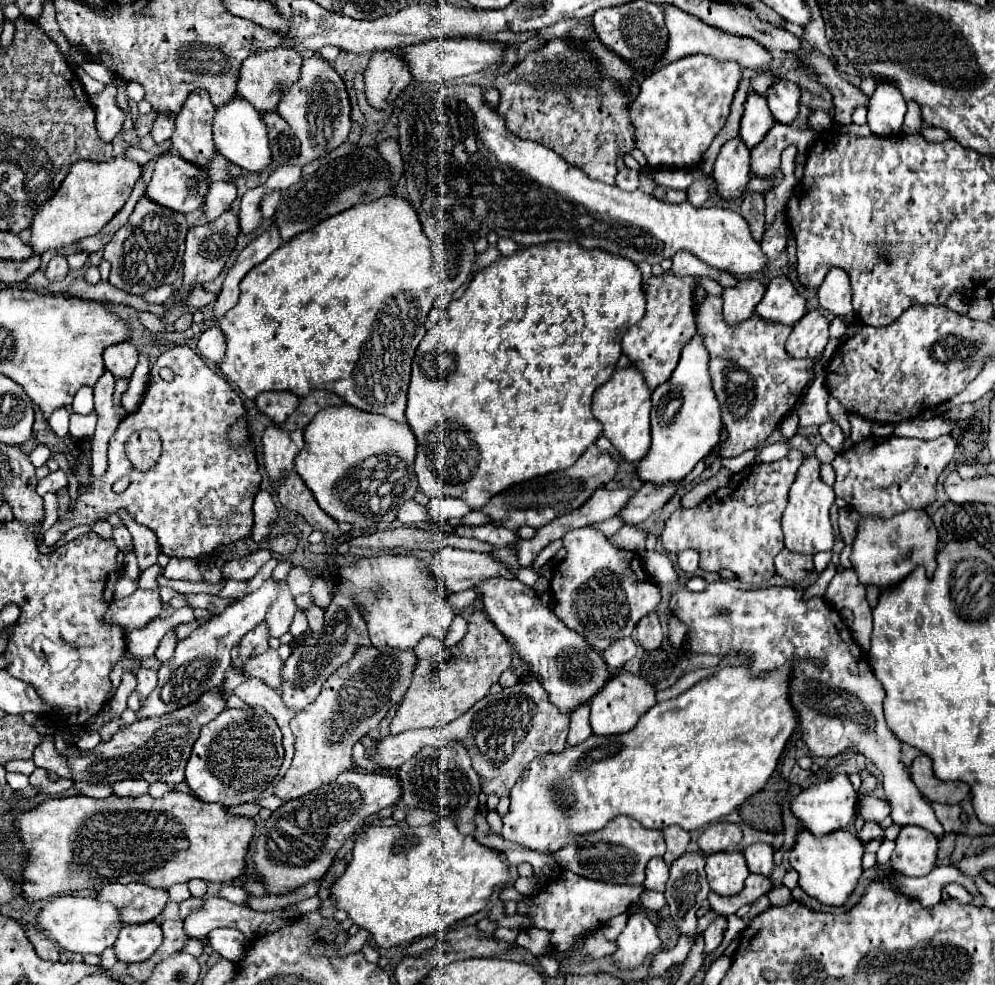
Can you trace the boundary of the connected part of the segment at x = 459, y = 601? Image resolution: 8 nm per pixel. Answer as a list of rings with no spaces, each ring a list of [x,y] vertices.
[[[466,589],[466,591],[462,591],[462,593],[456,593],[450,601],[452,601],[452,605],[456,607],[456,609],[464,609],[464,607],[470,607],[470,605],[474,605],[474,601],[480,597],[480,593],[476,591],[476,589]]]

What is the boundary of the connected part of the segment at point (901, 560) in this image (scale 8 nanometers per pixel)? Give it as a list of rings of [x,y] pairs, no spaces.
[[[910,509],[906,513],[894,515],[890,519],[860,519],[858,537],[852,543],[852,567],[858,573],[862,585],[876,585],[878,589],[892,589],[902,583],[918,565],[926,569],[926,575],[932,577],[936,571],[936,553],[940,549],[940,539],[932,519],[926,511]]]

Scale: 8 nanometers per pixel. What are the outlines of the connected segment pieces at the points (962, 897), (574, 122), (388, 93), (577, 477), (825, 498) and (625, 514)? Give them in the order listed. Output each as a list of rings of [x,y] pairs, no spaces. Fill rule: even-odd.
[[[946,883],[944,885],[944,891],[952,897],[952,899],[956,899],[958,903],[970,903],[970,893],[962,887],[962,885],[958,885],[958,883]]]
[[[550,39],[536,51],[530,51],[514,69],[498,75],[492,85],[500,91],[500,103],[494,111],[506,121],[506,129],[520,139],[542,143],[554,149],[566,163],[582,169],[590,179],[604,181],[608,185],[616,183],[616,159],[618,155],[628,155],[636,149],[634,125],[630,119],[630,95],[614,83],[608,75],[598,69],[594,57],[566,39]]]
[[[396,51],[374,53],[364,73],[366,99],[374,109],[386,109],[408,87],[412,75]]]
[[[592,445],[572,467],[514,485],[508,491],[490,499],[490,503],[486,503],[482,511],[492,517],[494,525],[502,525],[512,531],[524,525],[540,529],[546,523],[550,523],[554,517],[560,517],[564,513],[582,507],[592,497],[592,493],[604,487],[606,483],[610,483],[616,477],[616,473],[618,473],[618,463],[614,461],[614,457],[606,451],[600,451],[596,445]]]
[[[816,455],[804,457],[796,479],[790,487],[788,495],[788,507],[782,515],[782,531],[786,537],[786,547],[790,551],[802,551],[804,555],[814,555],[816,551],[826,551],[832,549],[834,545],[834,533],[828,517],[828,509],[834,503],[834,489],[826,485],[820,477],[820,461]]]
[[[644,483],[630,499],[628,503],[622,507],[622,511],[618,513],[618,517],[626,523],[626,525],[638,525],[642,521],[646,521],[654,511],[662,509],[672,493],[676,491],[678,483],[668,483],[666,487],[660,487],[660,489],[654,489],[654,485],[648,485]]]

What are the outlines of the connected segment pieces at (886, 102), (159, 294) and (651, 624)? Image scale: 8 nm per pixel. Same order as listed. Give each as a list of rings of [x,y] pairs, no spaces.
[[[878,83],[876,93],[870,97],[868,127],[876,135],[894,135],[902,129],[906,101],[896,85]]]
[[[164,284],[154,289],[154,291],[148,291],[148,293],[146,293],[146,299],[148,299],[150,303],[166,303],[172,294],[172,287]]]
[[[652,611],[652,615],[646,615],[636,625],[636,641],[644,651],[656,651],[660,649],[664,639],[664,629],[660,625],[660,615]]]

